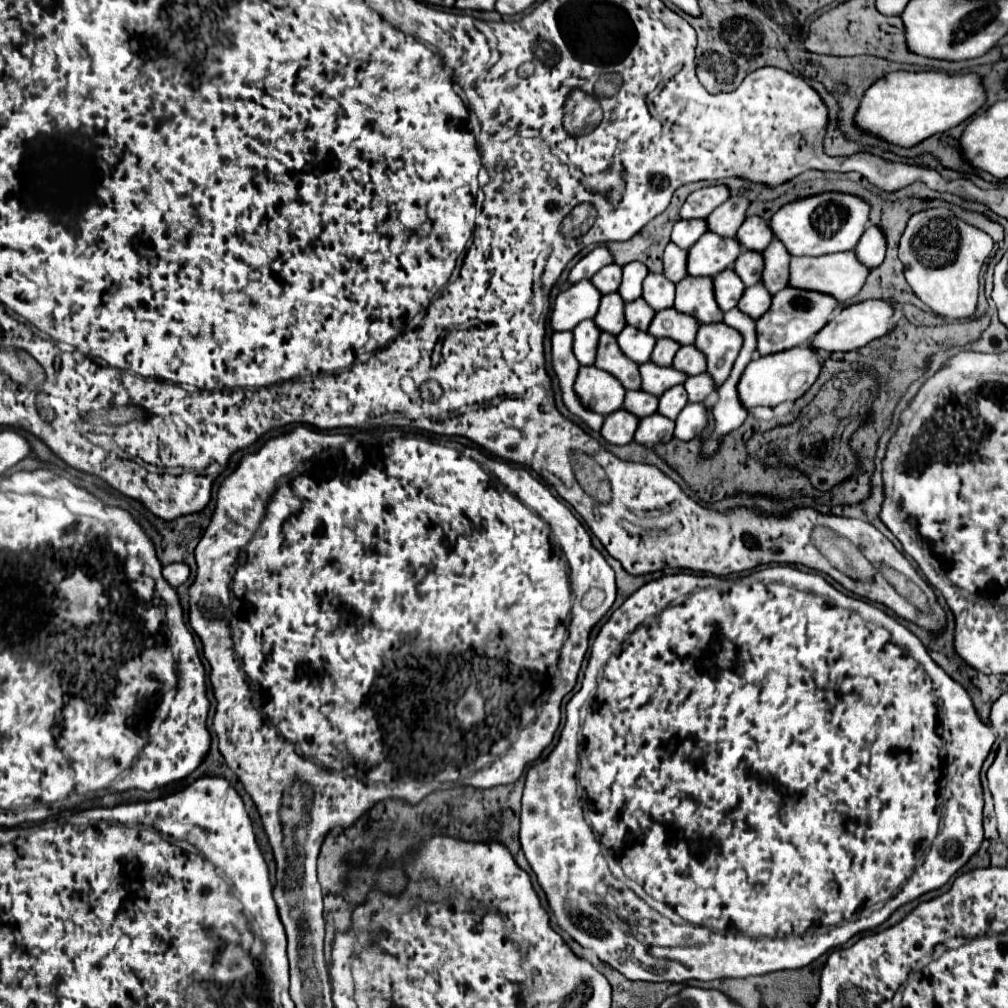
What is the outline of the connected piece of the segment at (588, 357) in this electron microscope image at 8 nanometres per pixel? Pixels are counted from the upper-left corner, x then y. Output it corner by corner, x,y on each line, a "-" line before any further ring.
583,320
573,328
573,354
577,356
581,366
591,366
597,354
597,340
599,340
599,330
591,320

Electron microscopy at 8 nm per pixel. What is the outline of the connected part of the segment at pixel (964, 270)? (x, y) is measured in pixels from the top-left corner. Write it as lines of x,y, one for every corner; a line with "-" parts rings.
931,208
919,214
913,214
899,244
899,260
905,266
905,278
917,298
927,304
935,314
951,320
967,320
975,314
977,294
979,294
979,272
983,262
993,250
993,240
985,232
965,224
955,218
947,208

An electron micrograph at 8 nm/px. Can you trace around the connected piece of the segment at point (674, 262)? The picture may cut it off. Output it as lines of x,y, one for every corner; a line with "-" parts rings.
667,244
665,254
663,254
663,276
677,284
679,280
685,278
685,256
687,252
681,252
675,244

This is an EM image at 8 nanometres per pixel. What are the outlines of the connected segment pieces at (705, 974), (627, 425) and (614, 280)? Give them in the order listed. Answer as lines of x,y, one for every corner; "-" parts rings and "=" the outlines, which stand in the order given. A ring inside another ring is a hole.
769,566
744,575
743,578
693,576
679,572
641,586
611,614
611,618
597,634
583,686
567,704
567,722
561,730
561,738
555,750
547,756
547,760
535,764
527,774
521,810
521,848
531,870
537,874
541,888
547,894
557,924
583,948
591,948
605,964
613,966
629,980
709,982
721,978
747,978
777,970
793,970
811,964
827,950
845,944
851,936
877,928
899,906
919,898
925,892
941,888
979,850
984,838
981,824
984,795
979,772
991,752
993,742
995,734
979,720
965,688
949,678
931,660
915,634
911,634
907,627
889,618
873,604
838,591
821,574
799,572
791,566
-
725,648
729,648
731,662
721,664
717,660
719,672
715,672
715,678
711,678
713,674
707,670
699,672
695,668
693,662
703,664
705,660
705,664
709,664
709,650
-
601,846
617,852
619,866
623,868
625,876
641,884
649,896
671,906
683,920
699,924
677,926
663,916
651,916
649,924
639,920
637,932
621,930
595,902
595,886
601,880
619,888
619,880
611,876
609,866
601,854
=
621,408
621,410
605,416
605,422
603,422
603,428
601,428
601,436
609,444
625,446
625,444
629,444
633,440
637,424
639,424
639,420
635,416
629,416
629,412
625,412
=
609,264
609,266
601,268
601,270
591,278
591,284
593,284
601,294
617,292
619,282
621,282
621,268
617,268
615,264

